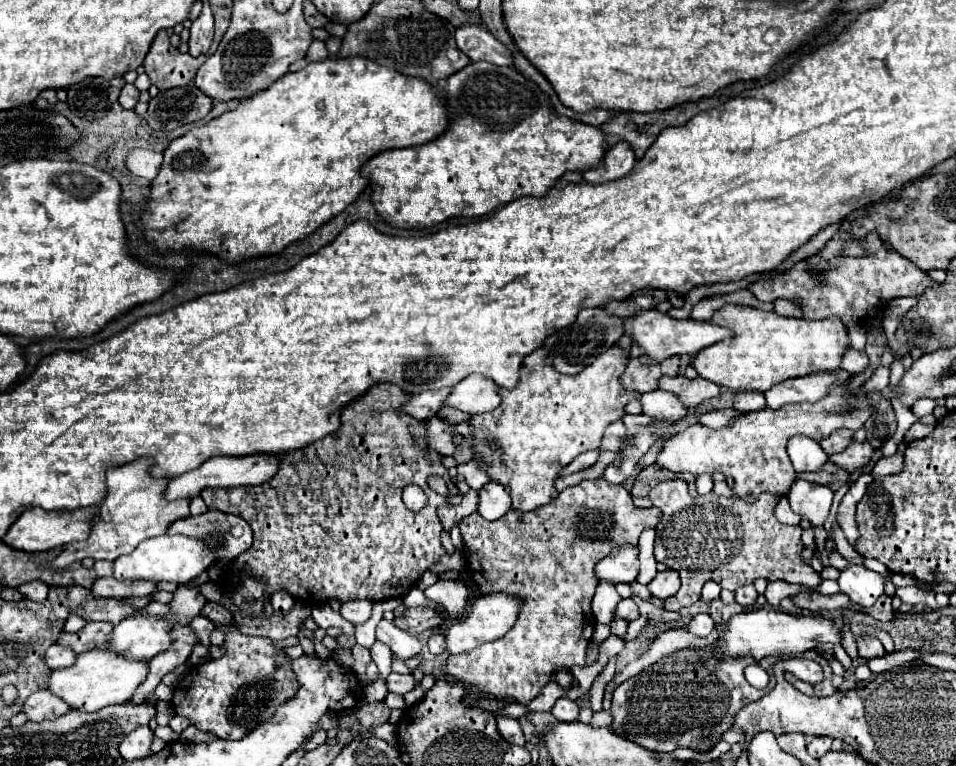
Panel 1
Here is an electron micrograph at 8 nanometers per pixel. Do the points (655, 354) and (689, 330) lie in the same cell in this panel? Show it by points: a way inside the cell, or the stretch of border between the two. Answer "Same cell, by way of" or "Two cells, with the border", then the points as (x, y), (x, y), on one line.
Same cell, by way of (688, 344)

